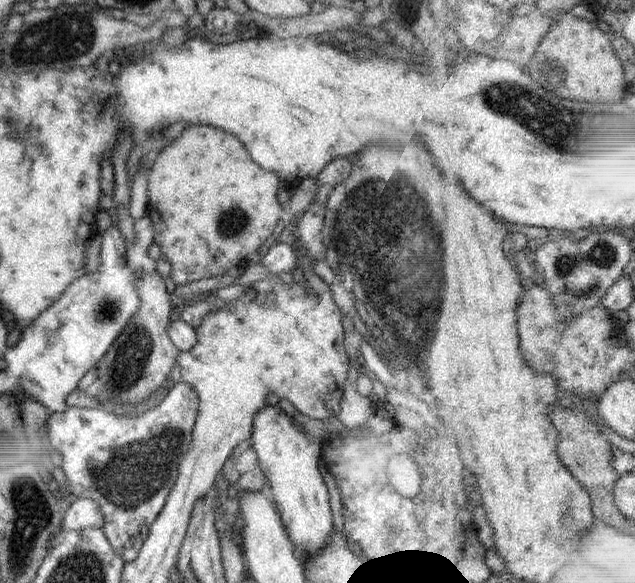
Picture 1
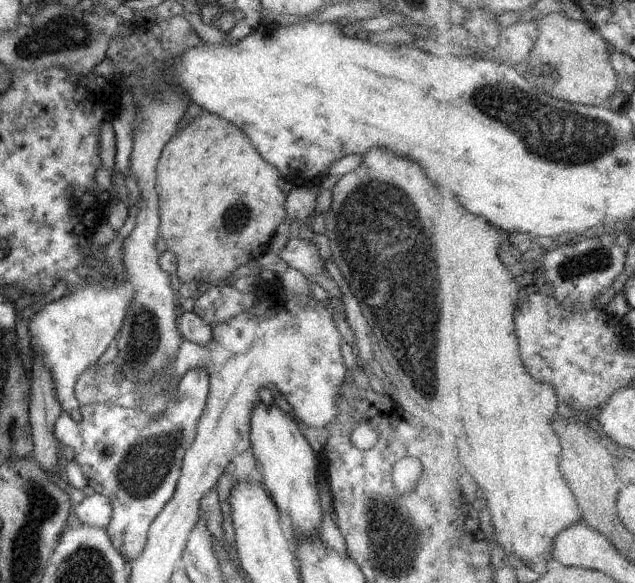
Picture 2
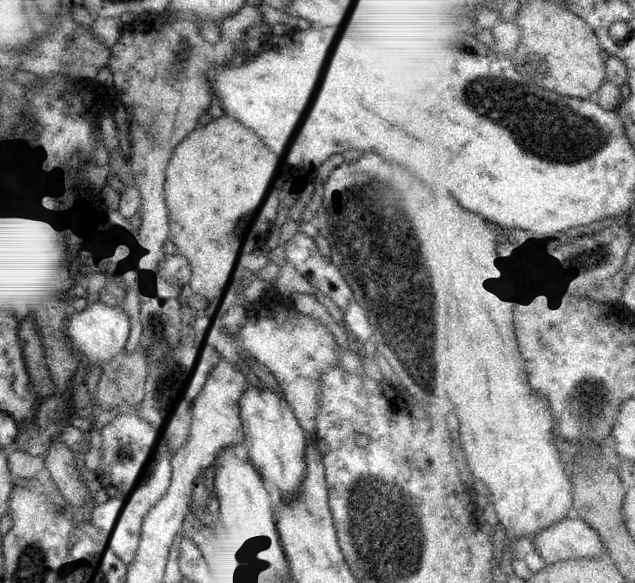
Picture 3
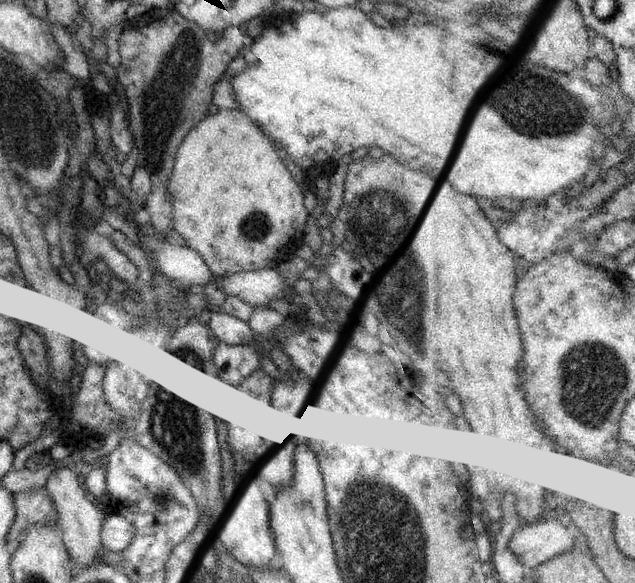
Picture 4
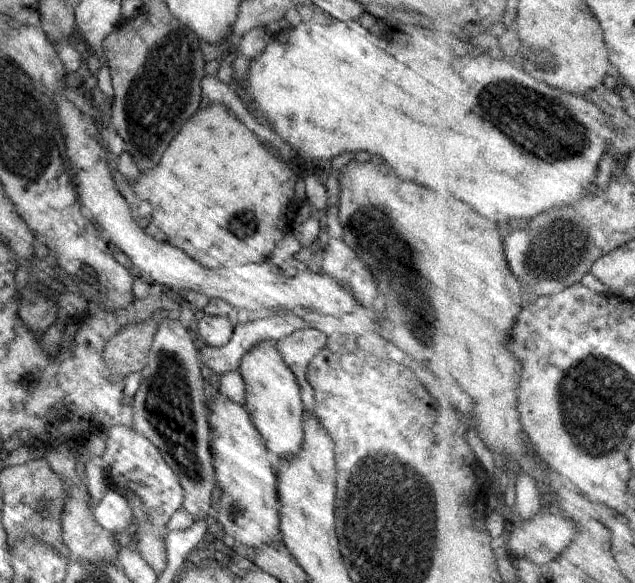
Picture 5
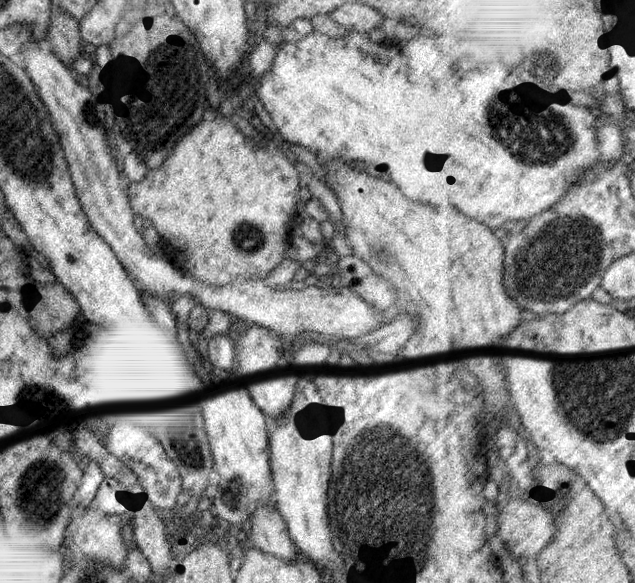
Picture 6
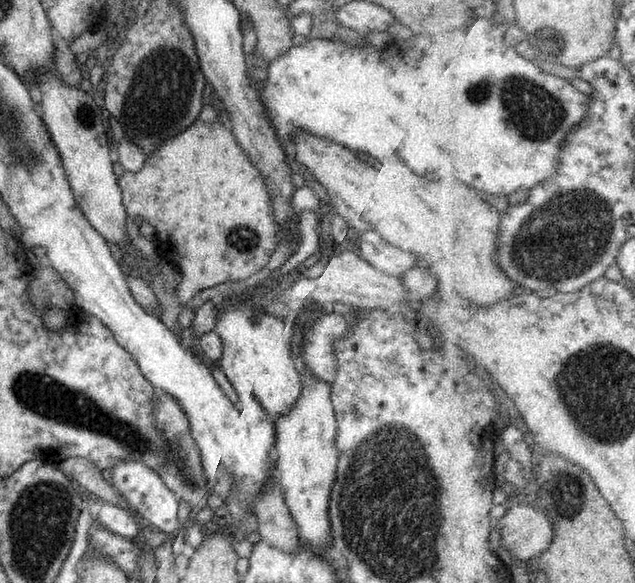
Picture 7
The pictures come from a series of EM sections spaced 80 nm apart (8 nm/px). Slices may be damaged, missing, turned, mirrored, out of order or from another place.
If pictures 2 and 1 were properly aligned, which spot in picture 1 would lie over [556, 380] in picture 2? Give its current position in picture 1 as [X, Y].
[560, 373]

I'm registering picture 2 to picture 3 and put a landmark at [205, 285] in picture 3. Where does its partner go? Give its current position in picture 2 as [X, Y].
[195, 280]

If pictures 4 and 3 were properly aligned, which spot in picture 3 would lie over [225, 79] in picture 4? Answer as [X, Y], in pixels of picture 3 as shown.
[224, 83]

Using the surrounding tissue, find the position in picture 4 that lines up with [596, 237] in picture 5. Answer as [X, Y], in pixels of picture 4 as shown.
[588, 207]

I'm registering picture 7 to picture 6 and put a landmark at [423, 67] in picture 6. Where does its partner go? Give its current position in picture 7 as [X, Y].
[416, 64]

